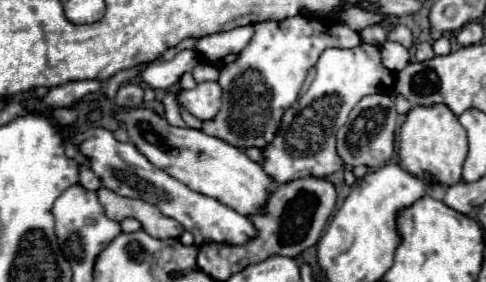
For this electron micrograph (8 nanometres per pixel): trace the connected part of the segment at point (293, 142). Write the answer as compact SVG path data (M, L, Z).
M359 44L355 48L327 48L321 52L315 64L315 78L309 84L307 92L299 100L299 112L295 120L281 120L281 126L267 148L263 152L263 170L273 182L289 182L305 176L331 176L339 168L343 168L343 160L339 160L335 132L347 122L349 112L355 104L367 96L377 92L391 92L395 76L387 70L379 56L379 46L375 44Z

